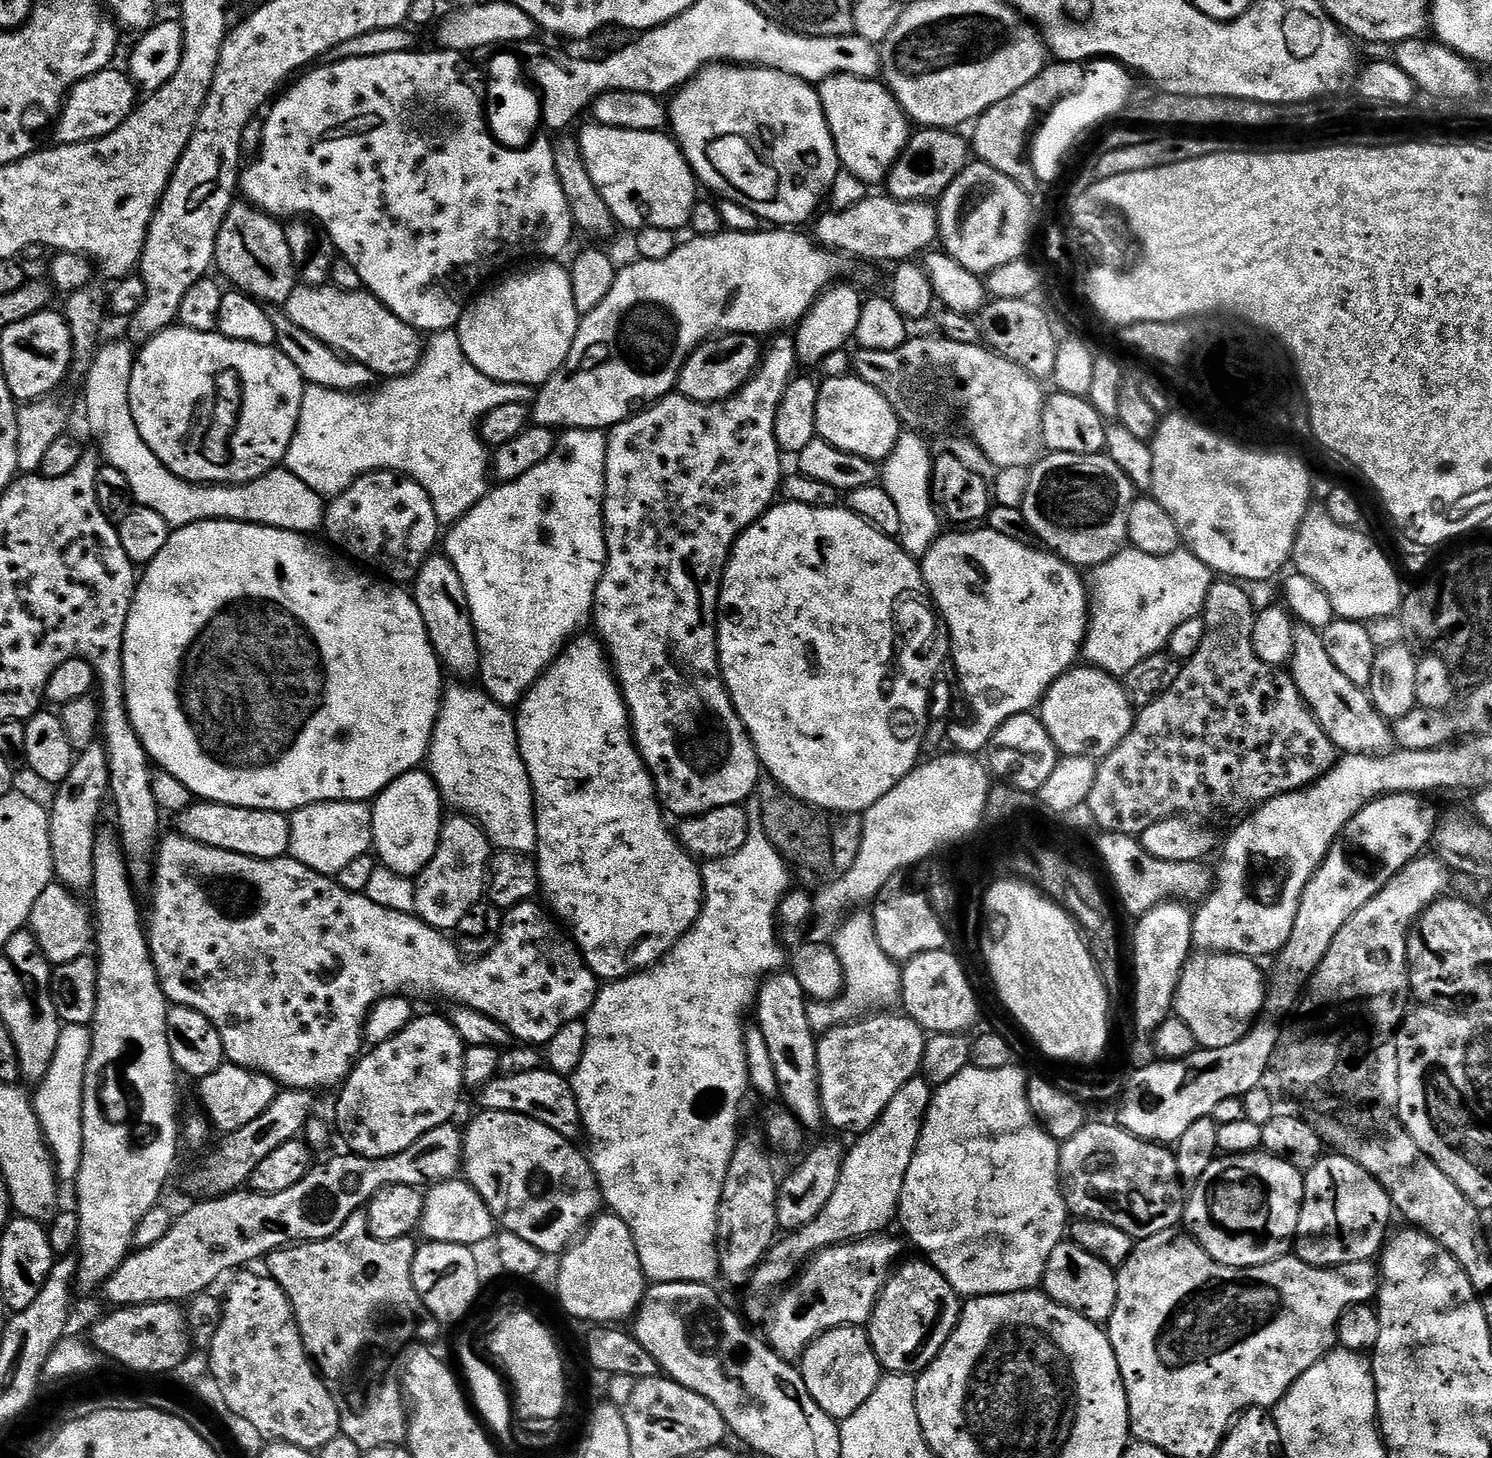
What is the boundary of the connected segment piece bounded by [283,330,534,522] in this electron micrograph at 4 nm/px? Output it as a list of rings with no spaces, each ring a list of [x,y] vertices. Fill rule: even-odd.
[[[455,331],[435,333],[429,340],[432,341],[427,341],[416,370],[409,376],[389,379],[385,383],[388,385],[373,398],[372,404],[364,404],[360,394],[309,387],[304,394],[296,433],[284,456],[283,467],[325,498],[339,496],[358,477],[371,472],[398,472],[416,480],[432,495],[441,521],[459,521],[490,491],[490,452],[478,435],[478,425],[496,408],[507,404],[527,405],[534,392],[527,384],[502,384],[478,371],[466,358]]]

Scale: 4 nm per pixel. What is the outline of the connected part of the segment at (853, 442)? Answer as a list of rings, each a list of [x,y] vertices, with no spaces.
[[[859,375],[832,376],[820,384],[816,407],[816,434],[838,452],[849,452],[873,462],[883,462],[902,434],[900,416],[884,393]]]

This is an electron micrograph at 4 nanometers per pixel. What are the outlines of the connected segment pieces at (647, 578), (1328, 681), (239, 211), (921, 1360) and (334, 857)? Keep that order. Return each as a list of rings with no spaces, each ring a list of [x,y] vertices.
[[[795,351],[772,352],[765,358],[760,373],[757,376],[755,373],[735,396],[703,404],[701,400],[694,400],[688,394],[684,394],[684,396],[669,394],[663,396],[661,400],[655,401],[651,406],[637,411],[627,420],[623,420],[621,424],[616,424],[607,433],[604,531],[608,538],[608,565],[604,567],[600,584],[596,588],[594,624],[600,627],[601,634],[599,633],[599,635],[610,653],[610,660],[614,665],[614,675],[620,685],[620,691],[624,694],[624,700],[628,704],[628,714],[632,718],[632,731],[636,746],[655,779],[659,795],[667,803],[668,800],[672,803],[673,810],[680,818],[704,816],[707,812],[713,812],[719,808],[734,808],[743,805],[745,803],[743,800],[751,792],[753,795],[757,791],[762,779],[760,751],[756,748],[748,727],[744,725],[744,719],[740,717],[736,701],[732,699],[732,691],[728,689],[728,683],[724,680],[724,669],[720,666],[718,617],[722,612],[720,598],[724,570],[728,567],[728,558],[732,554],[736,539],[753,522],[763,518],[765,512],[777,503],[778,493],[781,491],[780,459],[782,459],[782,453],[776,441],[776,415],[778,406],[782,402],[782,394],[788,389],[789,383],[793,379],[792,367],[797,367],[797,364]]]
[[[1297,635],[1296,648],[1290,661],[1290,675],[1327,737],[1344,754],[1376,754],[1387,749],[1390,724],[1375,708],[1371,695],[1366,690],[1360,690],[1353,677],[1342,674],[1342,670],[1334,666],[1330,654],[1326,654],[1324,649],[1323,635],[1308,635],[1312,636]]]
[[[244,202],[233,203],[232,209],[220,227],[216,239],[215,267],[233,284],[233,289],[239,290],[243,295],[252,297],[257,302],[267,302],[272,306],[287,305],[293,288],[298,284],[298,265],[291,256],[290,247],[287,246],[286,234],[283,227],[273,217],[249,206]]]
[[[912,1260],[909,1264],[901,1263],[899,1265],[898,1271],[889,1279],[888,1283],[884,1285],[884,1292],[880,1295],[880,1300],[876,1304],[875,1310],[872,1312],[872,1319],[868,1323],[868,1331],[873,1345],[873,1349],[880,1360],[880,1365],[883,1369],[893,1375],[917,1375],[920,1371],[931,1369],[932,1365],[935,1364],[938,1357],[940,1357],[941,1352],[943,1352],[944,1347],[952,1339],[952,1333],[956,1331],[960,1318],[962,1315],[962,1297],[959,1292],[956,1292],[952,1288],[952,1284],[941,1274],[940,1269],[936,1267],[935,1263],[929,1262],[928,1264],[924,1260]]]
[[[332,800],[329,804],[311,804],[291,813],[290,819],[292,821],[291,859],[302,862],[307,868],[323,876],[339,877],[340,872],[346,870],[350,862],[354,862],[354,858],[362,858],[373,851],[372,808],[367,803],[355,804],[349,800]]]

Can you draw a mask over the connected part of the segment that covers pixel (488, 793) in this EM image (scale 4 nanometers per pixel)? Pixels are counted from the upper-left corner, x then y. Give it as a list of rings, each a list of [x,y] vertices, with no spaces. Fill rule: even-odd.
[[[449,687],[445,691],[440,717],[432,735],[430,775],[445,797],[453,796],[464,807],[461,809],[478,821],[497,849],[532,854],[540,844],[538,805],[528,767],[520,753],[520,743],[516,740],[516,726],[513,713],[487,691]]]

